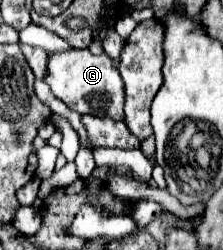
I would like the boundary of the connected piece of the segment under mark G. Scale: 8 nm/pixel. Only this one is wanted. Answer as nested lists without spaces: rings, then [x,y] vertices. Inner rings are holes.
[[[73,49],[67,53],[55,53],[49,57],[49,75],[45,79],[51,91],[77,113],[93,113],[103,117],[113,117],[119,121],[123,117],[123,81],[119,71],[113,67],[111,59],[103,55],[91,55],[89,49]]]

